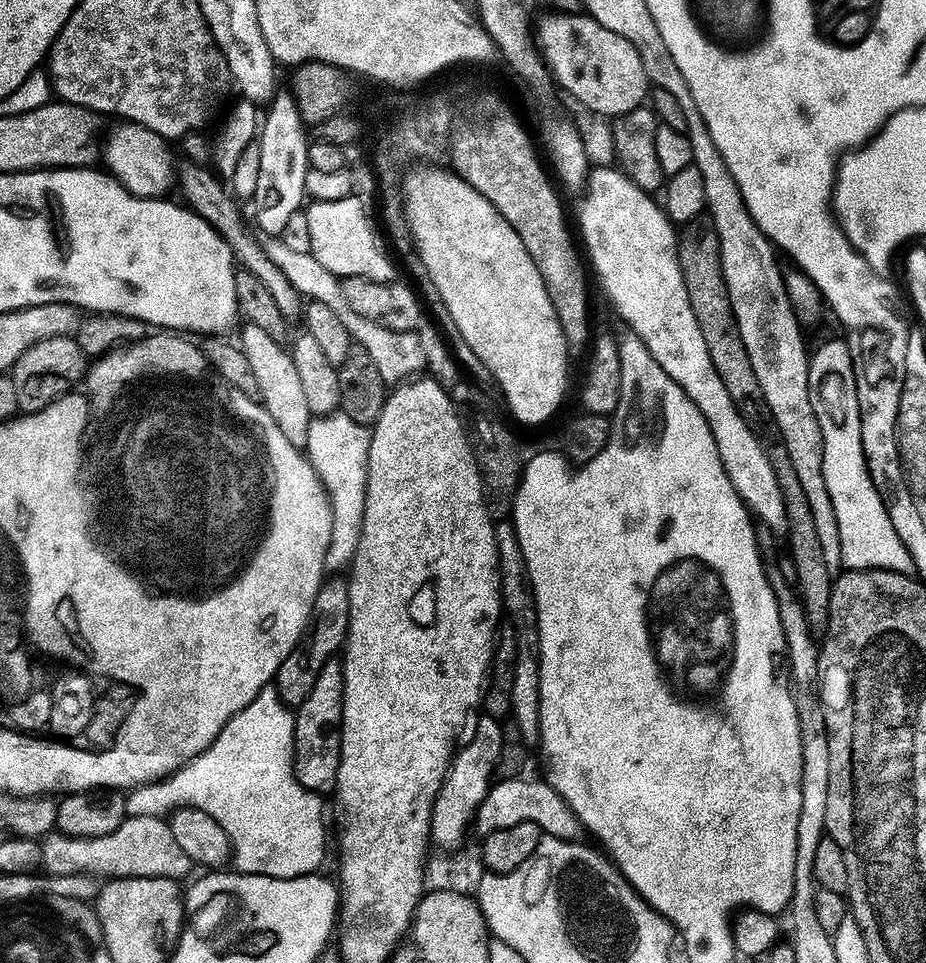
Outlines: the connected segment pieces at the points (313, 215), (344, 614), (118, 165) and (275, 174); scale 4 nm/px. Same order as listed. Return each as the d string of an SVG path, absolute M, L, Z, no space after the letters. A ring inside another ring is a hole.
M351 194L334 202L311 201L306 208L306 222L310 226L310 252L335 276L361 276L363 280L391 284L397 279L396 268L372 229L368 211Z
M328 578L321 583L318 594L312 603L312 612L308 615L306 626L290 654L280 663L274 677L276 693L289 706L295 706L310 694L314 682L318 678L318 670L326 666L326 662L333 659L344 647L344 637L348 634L348 615L350 602L348 601L348 585L343 579Z
M122 122L119 128L113 130L104 144L104 160L108 163L107 171L113 180L117 180L131 196L142 196L145 198L160 198L174 188L174 161L172 152L168 149L169 141L165 137L143 128L141 124L130 124Z
M276 93L265 111L256 144L259 150L258 179L250 204L254 206L254 218L261 228L259 231L265 235L278 236L283 233L291 215L298 212L305 201L310 142L300 117L299 105L291 93Z

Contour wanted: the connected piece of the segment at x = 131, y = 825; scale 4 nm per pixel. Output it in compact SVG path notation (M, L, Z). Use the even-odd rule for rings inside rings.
M129 816L114 834L102 834L102 838L74 838L53 830L43 837L40 858L43 869L52 876L161 876L179 881L194 868L191 858L174 840L169 821L159 816Z

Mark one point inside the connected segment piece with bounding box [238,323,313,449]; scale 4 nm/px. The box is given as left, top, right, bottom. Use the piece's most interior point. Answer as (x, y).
(272, 368)

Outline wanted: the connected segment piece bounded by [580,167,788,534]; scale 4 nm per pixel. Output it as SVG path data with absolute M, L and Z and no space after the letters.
M612 168L591 169L586 185L587 191L583 193L584 201L580 204L580 232L584 235L585 246L588 247L587 259L590 261L591 271L592 268L596 271L609 302L616 307L617 314L628 323L625 325L643 342L646 350L654 354L658 366L662 366L662 370L666 370L666 374L670 374L670 378L674 378L674 382L682 386L690 402L698 406L702 418L706 418L710 434L714 434L722 466L744 507L770 531L787 533L786 506L782 506L782 490L778 490L778 478L774 478L774 470L770 470L770 462L766 458L764 447L760 445L758 438L754 438L742 414L738 414L730 394L726 394L726 386L722 386L722 378L718 378L710 362L706 342L702 342L702 330L698 330L698 318L694 318L694 310L690 308L686 284L679 268L677 229L669 220L665 209L659 203L656 205L652 201L655 199L649 193L632 183L631 178L623 172Z

